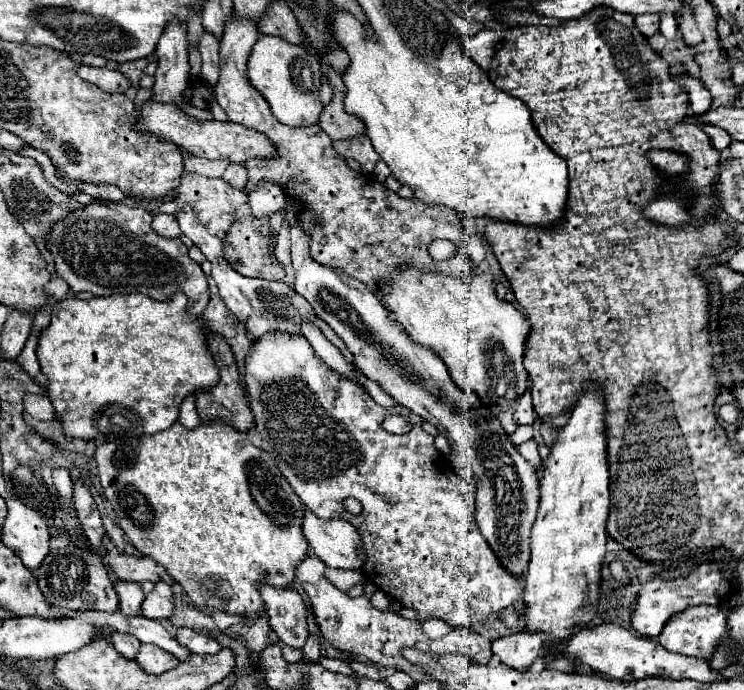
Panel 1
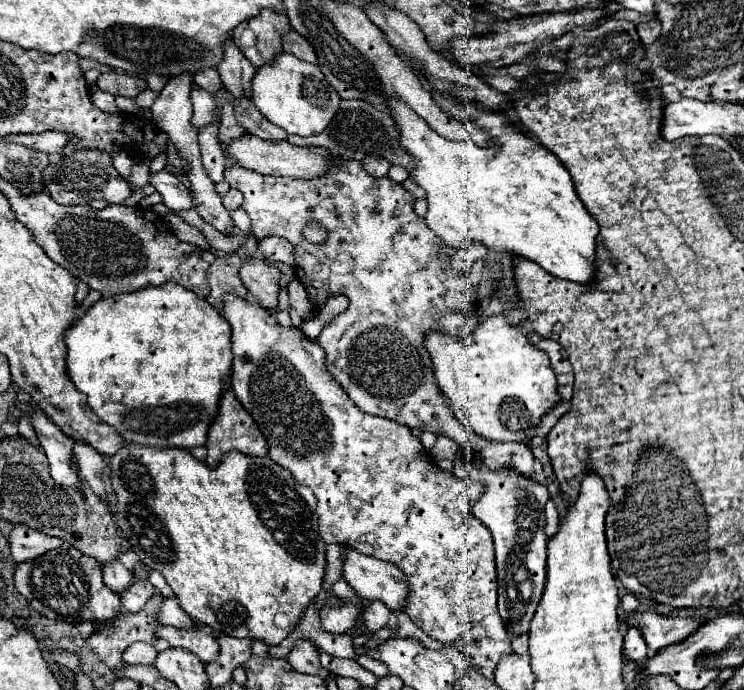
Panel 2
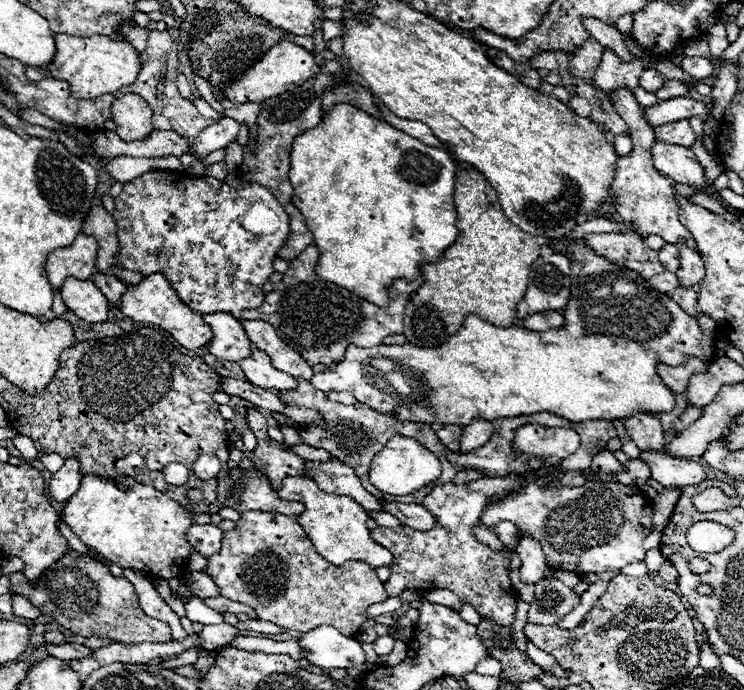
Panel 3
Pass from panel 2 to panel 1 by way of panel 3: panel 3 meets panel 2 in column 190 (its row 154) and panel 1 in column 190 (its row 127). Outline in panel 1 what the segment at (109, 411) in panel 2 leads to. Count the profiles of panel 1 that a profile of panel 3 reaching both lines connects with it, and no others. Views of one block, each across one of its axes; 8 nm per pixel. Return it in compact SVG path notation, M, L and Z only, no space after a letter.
M128 294L128 296L106 296L106 298L92 298L92 300L80 300L80 298L66 298L52 308L52 320L50 324L40 332L38 346L36 346L36 356L40 362L40 368L44 376L48 378L46 386L46 396L50 398L54 406L54 420L60 422L62 432L70 438L80 438L80 440L118 440L118 438L130 438L130 436L142 436L142 434L156 434L160 430L170 428L178 420L178 410L186 394L196 392L198 388L210 388L218 382L218 372L214 366L212 356L208 354L206 348L206 338L202 332L202 326L198 318L190 316L186 312L186 296L178 294L166 302L156 302L144 294Z

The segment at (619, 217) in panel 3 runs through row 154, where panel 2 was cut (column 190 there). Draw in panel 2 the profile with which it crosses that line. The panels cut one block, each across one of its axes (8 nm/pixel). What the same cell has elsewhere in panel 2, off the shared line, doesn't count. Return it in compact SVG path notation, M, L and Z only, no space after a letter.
M162 626L154 634L158 640L166 640L172 648L184 648L196 654L204 664L218 660L220 644L208 626L194 626L194 628L170 628Z

